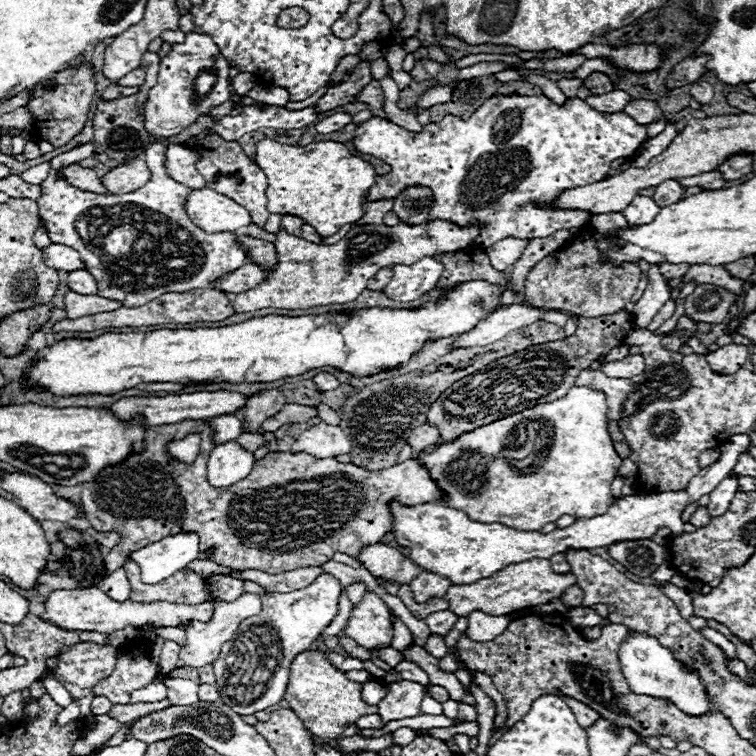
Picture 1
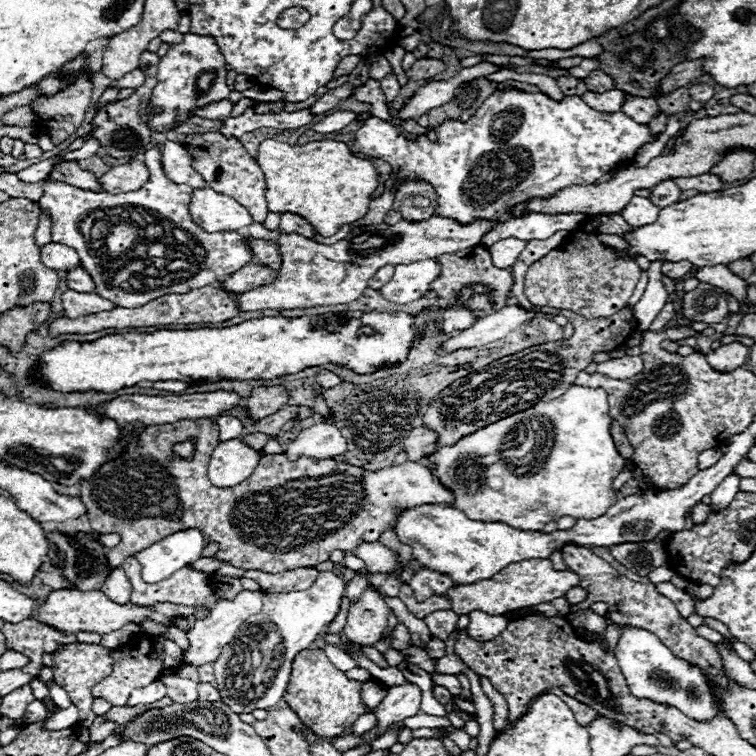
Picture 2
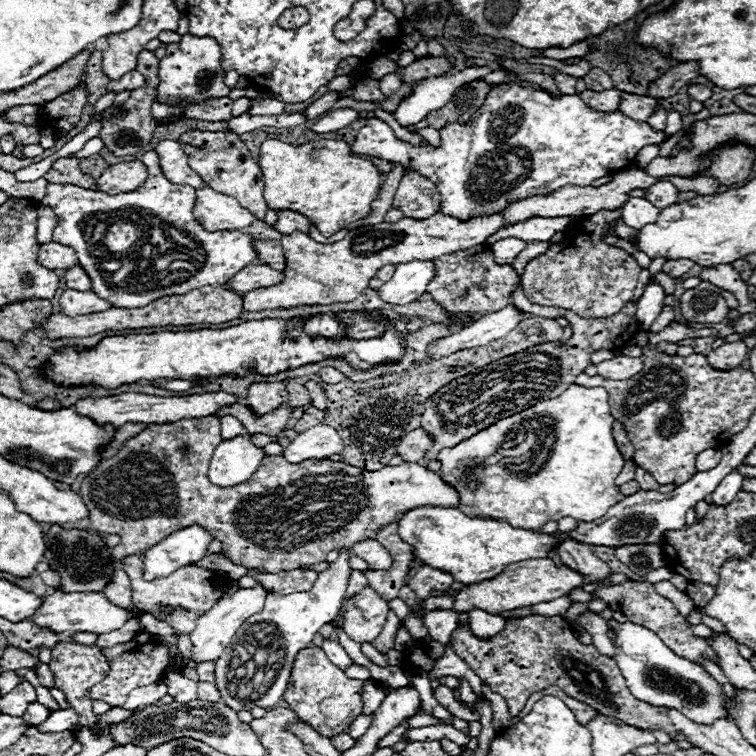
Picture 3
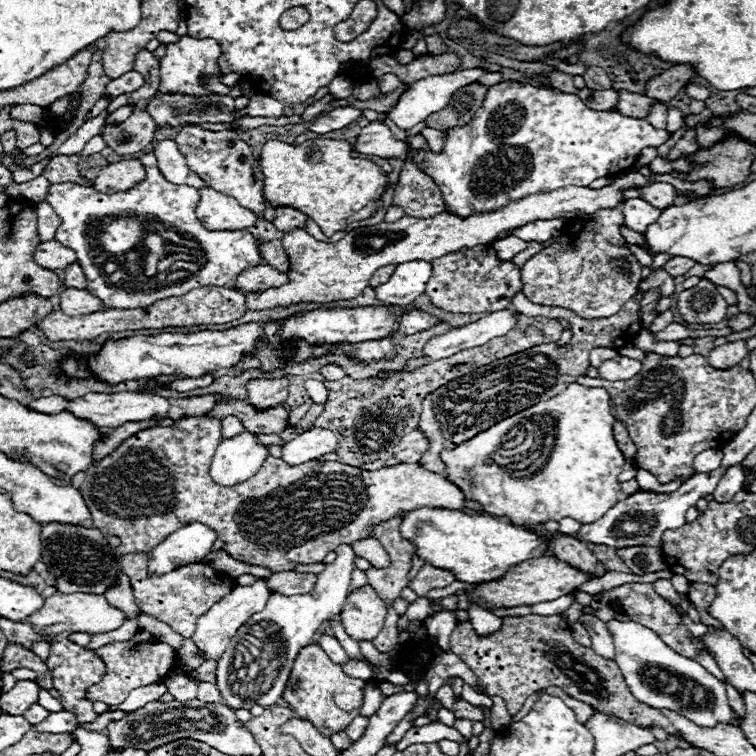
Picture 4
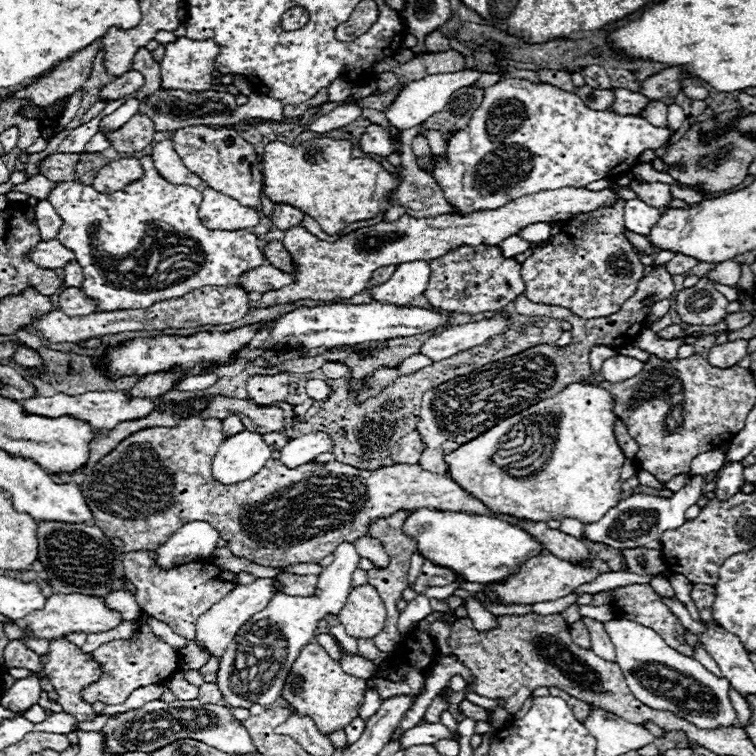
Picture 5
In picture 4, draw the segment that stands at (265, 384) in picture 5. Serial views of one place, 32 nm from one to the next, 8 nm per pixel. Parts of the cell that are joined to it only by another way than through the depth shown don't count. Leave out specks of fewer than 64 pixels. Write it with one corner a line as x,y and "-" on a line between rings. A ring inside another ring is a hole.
288,378
280,380
250,380
246,402
254,408
268,410
284,404
288,398

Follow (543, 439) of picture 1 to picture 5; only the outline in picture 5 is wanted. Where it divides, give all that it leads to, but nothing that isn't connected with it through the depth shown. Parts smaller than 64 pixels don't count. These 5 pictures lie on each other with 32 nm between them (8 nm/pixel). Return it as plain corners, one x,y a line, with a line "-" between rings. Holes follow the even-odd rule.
570,384
566,390
562,390
560,394
556,394
556,396
552,396
552,398
548,398
548,400
542,400
542,402
538,402
538,404
534,404
532,408
526,408
524,412
520,412
520,414
516,414
516,416
512,416
512,418
508,418
508,420
502,420
500,424
496,424
494,428
490,428
488,432
484,432
484,434
480,434
480,436
476,436
476,438
472,438
470,442
466,442
466,444
462,444
460,448
456,448
454,452
450,452
450,454
444,454
444,458
446,458
446,464
448,464
448,476
452,478
452,480
456,480
456,484
460,484
460,488
464,488
466,492
472,492
474,496
478,496
478,500
482,500
484,504
488,504
488,508
492,510
492,512
496,512
496,514
508,514
508,516
516,516
516,520
544,520
544,522
548,522
548,520
562,520
562,518
576,518
576,520
580,520
580,522
584,522
584,524
588,524
588,522
596,522
596,520
600,520
610,508
614,508
618,502
620,502
620,494
622,494
622,480
620,480
620,470
622,470
622,466
624,466
624,462
626,462
626,456
622,454
622,450
620,450
620,446
618,446
618,442
616,442
616,436
614,436
614,422
616,422
616,416
614,416
614,412
612,412
612,406
614,402
612,402
612,396
610,396
610,392
608,390
604,390
604,388
600,388
600,386
588,386
588,384
-
530,430
530,432
528,432
-
534,430
534,432
532,432
-
538,430
538,432
536,432
-
512,432
520,432
518,436
524,436
524,438
510,438
512,436
-
504,442
520,442
520,444
524,444
526,442
526,452
528,454
532,454
534,450
538,452
538,462
534,460
534,466
538,464
538,470
536,472
532,472
530,476
522,476
522,478
518,478
518,476
512,476
506,468
502,468
502,466
498,466
496,462
494,462
494,454
500,450
500,448
504,448
-
530,448
534,448
534,450
530,450

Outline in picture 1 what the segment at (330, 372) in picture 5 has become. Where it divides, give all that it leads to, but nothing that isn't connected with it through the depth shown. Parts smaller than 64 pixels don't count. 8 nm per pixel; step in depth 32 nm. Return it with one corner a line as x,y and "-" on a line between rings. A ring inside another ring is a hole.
322,372
322,374
318,374
318,376
314,378
314,384
316,384
316,388
318,388
320,392
328,392
328,390
336,388
340,382
338,382
338,380
336,380
332,374

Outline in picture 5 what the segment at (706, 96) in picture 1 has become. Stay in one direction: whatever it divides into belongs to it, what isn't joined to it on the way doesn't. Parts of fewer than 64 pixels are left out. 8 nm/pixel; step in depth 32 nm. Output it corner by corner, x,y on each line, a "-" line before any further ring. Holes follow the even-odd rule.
692,78
684,80
682,92
684,92
688,98
692,98
692,100
706,100
706,98
708,98
708,90
706,90
704,86
700,86
700,84
694,84

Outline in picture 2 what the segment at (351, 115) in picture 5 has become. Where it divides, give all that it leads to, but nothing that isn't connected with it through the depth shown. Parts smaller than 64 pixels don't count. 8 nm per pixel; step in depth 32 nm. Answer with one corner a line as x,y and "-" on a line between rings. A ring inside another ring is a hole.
334,112
334,114
322,118
320,122
316,122
312,128
320,134
328,134
328,132
336,132
336,130
348,126
354,118
356,118
354,112

